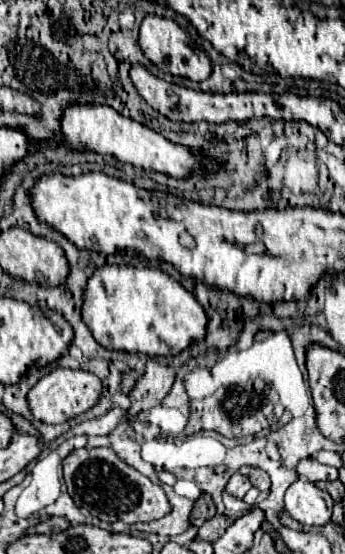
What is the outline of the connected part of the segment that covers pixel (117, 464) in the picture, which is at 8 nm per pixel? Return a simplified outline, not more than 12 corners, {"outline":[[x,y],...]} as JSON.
{"outline":[[111,448],[63,460],[73,502],[103,522],[159,520],[163,488]]}

